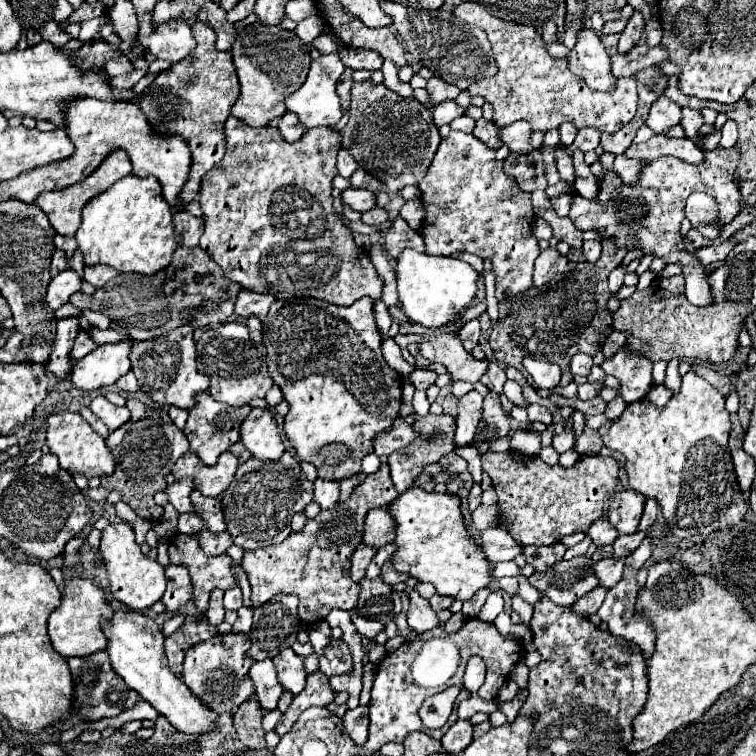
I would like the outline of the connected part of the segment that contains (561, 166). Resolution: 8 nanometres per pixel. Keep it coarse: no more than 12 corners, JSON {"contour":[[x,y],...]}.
{"contour":[[555,148],[561,180],[573,184],[575,174],[571,156],[565,148]]}

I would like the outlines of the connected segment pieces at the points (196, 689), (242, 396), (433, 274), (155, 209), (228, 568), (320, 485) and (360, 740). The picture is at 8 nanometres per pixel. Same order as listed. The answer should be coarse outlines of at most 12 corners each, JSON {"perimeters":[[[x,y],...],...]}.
{"perimeters":[[[245,634],[195,644],[181,680],[209,710],[253,696]],[[225,322],[197,340],[209,394],[231,406],[273,386],[265,346]],[[405,248],[397,258],[401,312],[427,328],[469,306],[467,262]],[[121,178],[75,232],[83,264],[155,274],[177,248],[157,178]],[[175,534],[171,564],[189,570],[197,618],[205,618],[209,592],[237,586],[233,558],[207,556],[199,534]],[[315,480],[315,502],[331,510],[339,498],[339,482]],[[369,708],[347,710],[343,726],[355,746],[363,746]]]}

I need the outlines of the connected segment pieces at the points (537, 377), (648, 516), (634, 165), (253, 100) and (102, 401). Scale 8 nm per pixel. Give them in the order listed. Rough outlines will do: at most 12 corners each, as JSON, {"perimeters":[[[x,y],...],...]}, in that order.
{"perimeters":[[[523,359],[523,366],[541,390],[559,384],[559,366]],[[649,498],[639,530],[647,532],[657,516],[657,500]],[[623,154],[615,158],[615,172],[623,184],[637,182],[643,162],[629,160]],[[253,24],[231,54],[241,94],[231,114],[265,126],[309,72],[309,46]],[[105,396],[89,404],[91,412],[113,432],[129,410],[111,404]]]}

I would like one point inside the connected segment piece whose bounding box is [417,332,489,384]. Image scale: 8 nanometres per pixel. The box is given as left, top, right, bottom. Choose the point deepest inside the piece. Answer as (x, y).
(446, 349)

